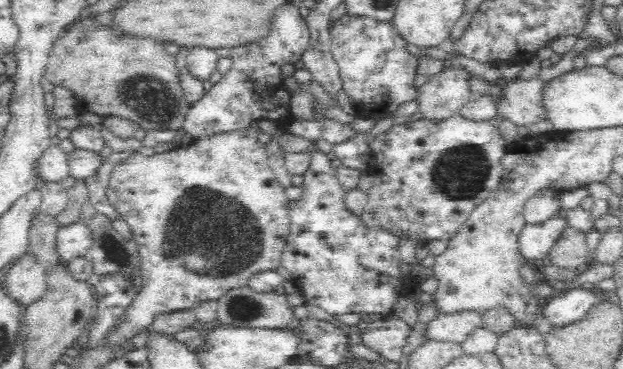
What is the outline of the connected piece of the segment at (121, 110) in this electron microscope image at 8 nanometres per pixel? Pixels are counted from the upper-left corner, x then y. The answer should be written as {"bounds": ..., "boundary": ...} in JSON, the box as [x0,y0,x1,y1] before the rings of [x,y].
{"bounds":[42,20,189,131],"boundary":[[[92,20],[74,24],[53,43],[42,73],[46,87],[62,85],[72,91],[79,112],[90,111],[104,117],[124,117],[146,131],[150,129],[179,131],[189,103],[183,97],[180,88],[174,57],[164,49],[163,44],[149,39],[126,37],[120,39],[112,34],[108,26],[88,26],[90,23]]]}

